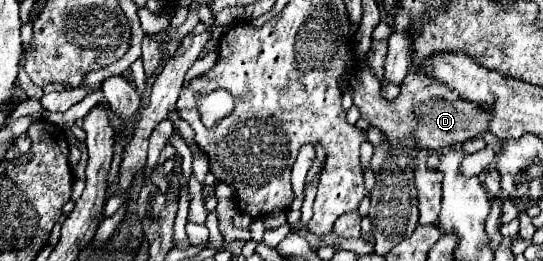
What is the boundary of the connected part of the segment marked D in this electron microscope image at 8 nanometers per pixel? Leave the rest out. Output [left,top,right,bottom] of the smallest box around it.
[349,66,489,150]

